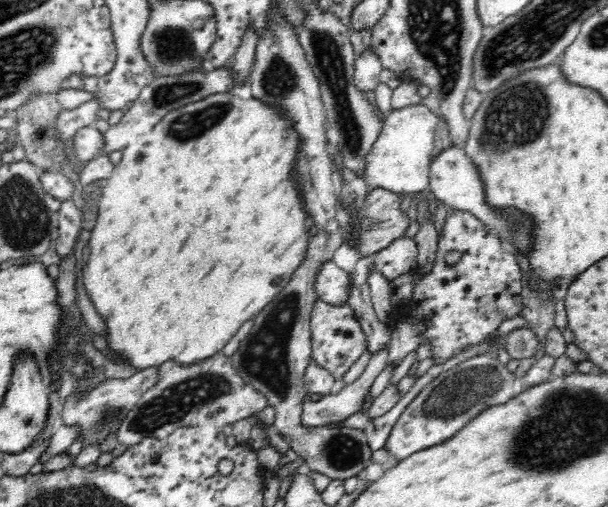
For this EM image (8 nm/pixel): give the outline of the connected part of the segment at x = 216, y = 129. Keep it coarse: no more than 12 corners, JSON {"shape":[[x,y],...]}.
{"shape":[[219,93],[128,143],[78,250],[134,370],[305,257],[296,136]]}

